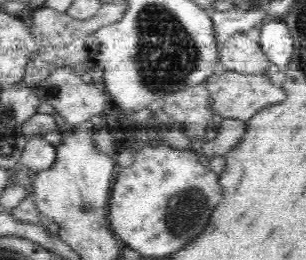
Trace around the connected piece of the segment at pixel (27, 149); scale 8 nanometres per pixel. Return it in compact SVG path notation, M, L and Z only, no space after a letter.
M43 137L28 138L21 151L19 166L29 173L48 170L56 159L56 145Z

